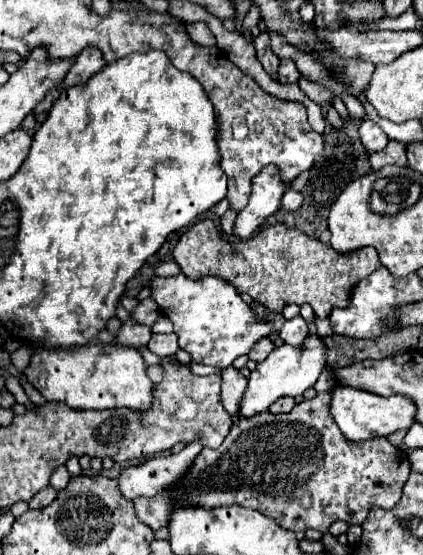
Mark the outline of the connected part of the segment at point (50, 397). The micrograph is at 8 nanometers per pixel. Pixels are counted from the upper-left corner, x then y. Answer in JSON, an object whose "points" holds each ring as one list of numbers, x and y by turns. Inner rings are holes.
{"points":[[87,344,73,350,37,348,25,376,47,402,65,402,73,410,129,408,145,412,153,404,153,382,147,376,143,356,135,348,119,344]]}

